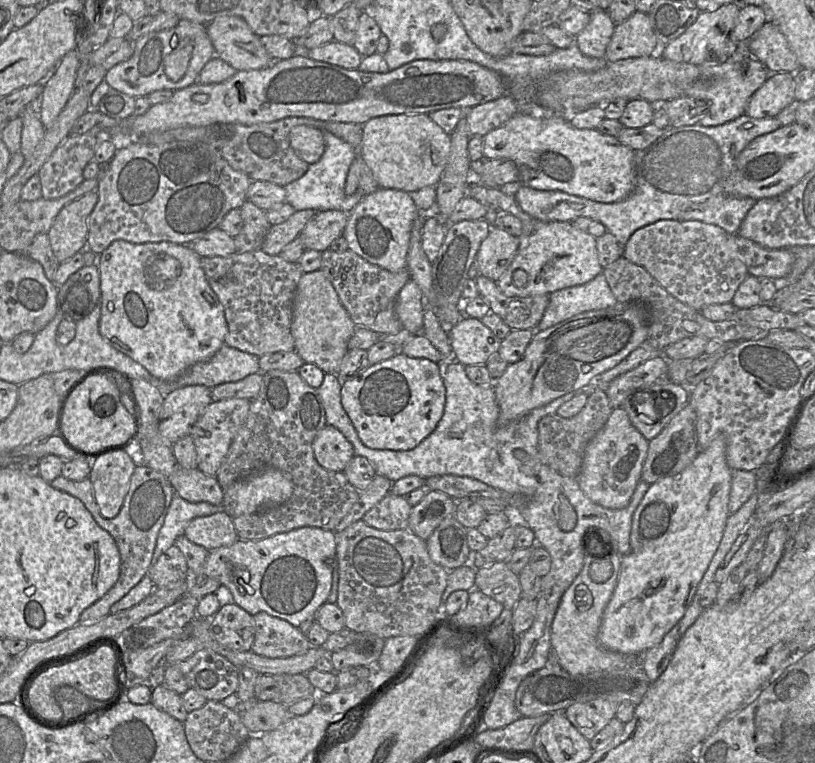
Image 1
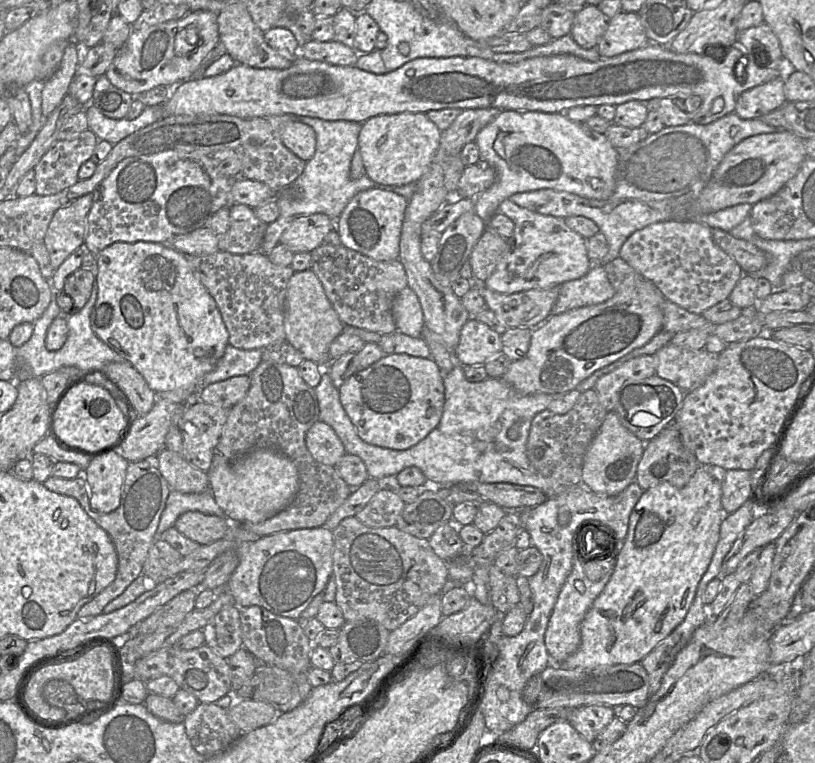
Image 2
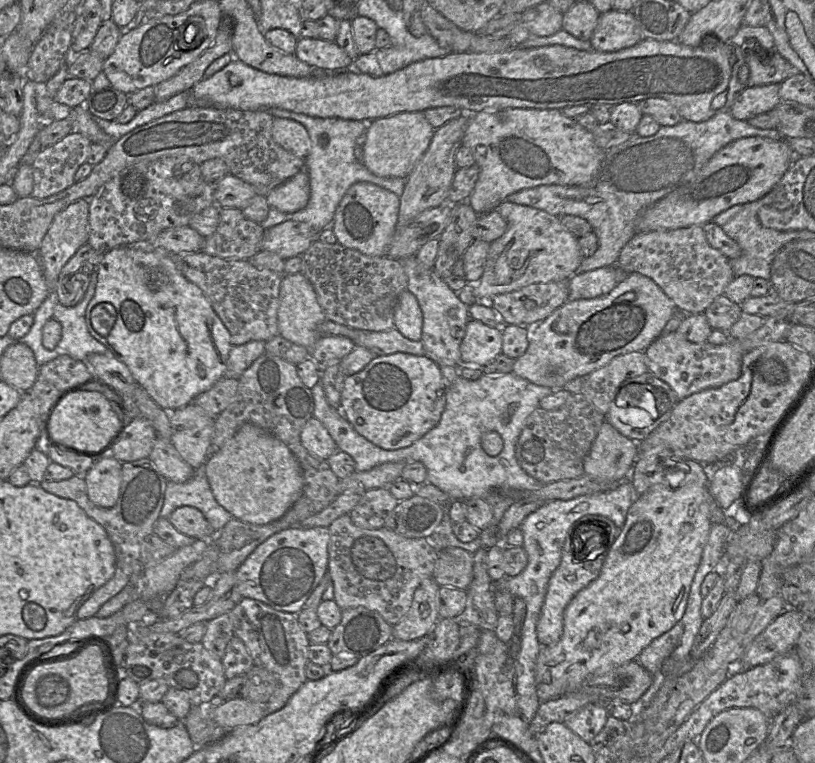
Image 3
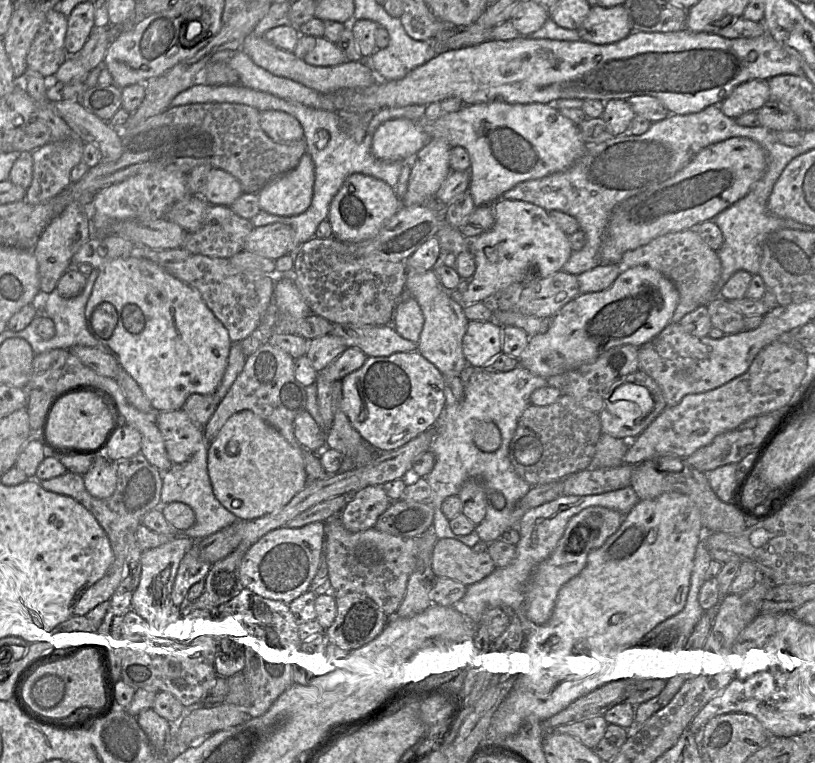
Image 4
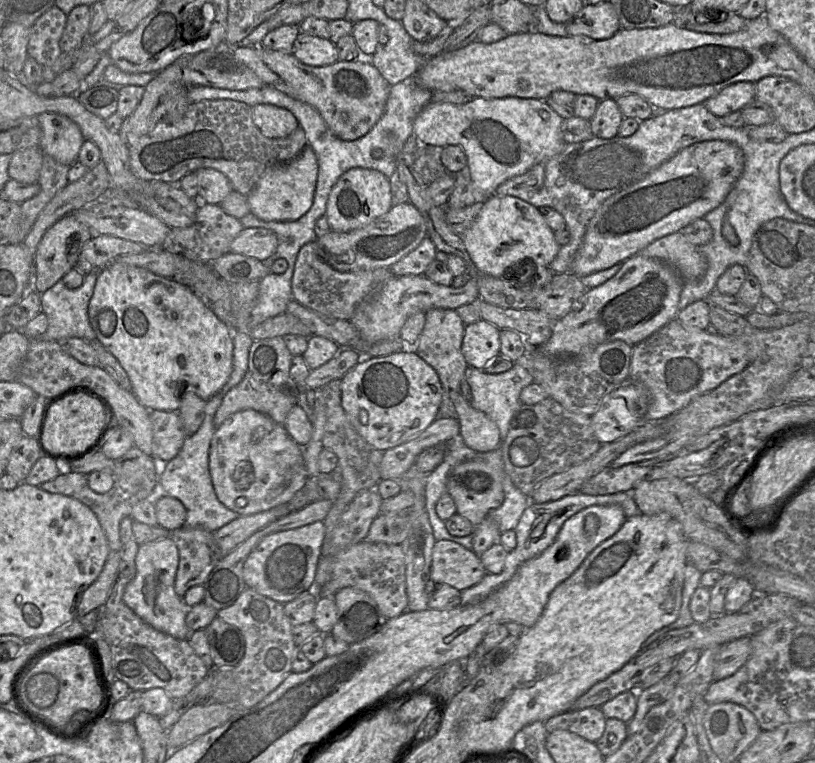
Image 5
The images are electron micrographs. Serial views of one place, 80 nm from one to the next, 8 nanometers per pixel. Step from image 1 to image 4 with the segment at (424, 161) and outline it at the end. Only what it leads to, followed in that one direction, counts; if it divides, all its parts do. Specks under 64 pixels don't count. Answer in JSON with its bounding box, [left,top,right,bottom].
[371,118,429,161]

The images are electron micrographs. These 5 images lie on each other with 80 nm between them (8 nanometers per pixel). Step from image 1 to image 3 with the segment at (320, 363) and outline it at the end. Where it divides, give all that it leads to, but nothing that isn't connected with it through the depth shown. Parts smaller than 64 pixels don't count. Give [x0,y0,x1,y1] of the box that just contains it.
[279,273,327,349]

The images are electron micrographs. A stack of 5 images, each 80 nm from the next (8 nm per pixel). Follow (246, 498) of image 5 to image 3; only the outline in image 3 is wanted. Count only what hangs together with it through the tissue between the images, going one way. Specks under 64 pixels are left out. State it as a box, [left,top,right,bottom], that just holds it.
[205,423,302,525]

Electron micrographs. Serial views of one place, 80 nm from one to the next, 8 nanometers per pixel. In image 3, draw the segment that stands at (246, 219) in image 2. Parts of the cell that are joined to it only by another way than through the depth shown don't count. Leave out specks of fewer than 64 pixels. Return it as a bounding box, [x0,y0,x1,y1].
[202,208,265,260]

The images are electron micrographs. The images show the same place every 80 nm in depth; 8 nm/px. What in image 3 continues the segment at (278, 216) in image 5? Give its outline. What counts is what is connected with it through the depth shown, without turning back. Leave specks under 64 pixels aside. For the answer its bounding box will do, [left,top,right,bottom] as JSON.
[265,166,310,213]

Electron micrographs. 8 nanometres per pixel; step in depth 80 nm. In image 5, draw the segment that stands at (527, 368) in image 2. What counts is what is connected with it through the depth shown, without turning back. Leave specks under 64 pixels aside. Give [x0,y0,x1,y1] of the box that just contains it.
[537,254,684,356]

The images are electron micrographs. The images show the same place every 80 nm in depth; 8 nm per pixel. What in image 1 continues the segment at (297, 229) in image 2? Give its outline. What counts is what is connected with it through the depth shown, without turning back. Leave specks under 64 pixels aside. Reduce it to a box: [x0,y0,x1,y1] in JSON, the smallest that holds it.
[298,210,349,252]

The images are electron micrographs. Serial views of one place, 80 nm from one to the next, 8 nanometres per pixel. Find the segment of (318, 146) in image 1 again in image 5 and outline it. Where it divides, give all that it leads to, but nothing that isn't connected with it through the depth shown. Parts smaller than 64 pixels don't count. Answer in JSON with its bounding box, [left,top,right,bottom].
[252,104,299,138]

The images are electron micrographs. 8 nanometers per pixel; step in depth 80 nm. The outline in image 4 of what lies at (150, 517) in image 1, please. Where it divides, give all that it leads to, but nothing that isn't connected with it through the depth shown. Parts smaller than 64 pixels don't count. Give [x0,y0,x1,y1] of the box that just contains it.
[39,455,162,616]

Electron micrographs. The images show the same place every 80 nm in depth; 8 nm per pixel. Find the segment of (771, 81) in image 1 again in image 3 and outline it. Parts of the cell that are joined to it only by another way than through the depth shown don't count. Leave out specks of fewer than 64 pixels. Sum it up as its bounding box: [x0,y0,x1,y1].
[730,83,781,120]

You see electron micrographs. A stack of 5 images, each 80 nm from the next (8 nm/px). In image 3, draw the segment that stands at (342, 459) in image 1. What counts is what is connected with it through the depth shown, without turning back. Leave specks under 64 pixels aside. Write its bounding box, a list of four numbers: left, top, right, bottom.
[300,417,339,460]

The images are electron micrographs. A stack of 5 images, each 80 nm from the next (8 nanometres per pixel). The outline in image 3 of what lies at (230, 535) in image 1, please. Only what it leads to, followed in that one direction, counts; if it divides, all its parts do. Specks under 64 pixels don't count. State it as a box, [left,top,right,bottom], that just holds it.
[168,506,216,540]

